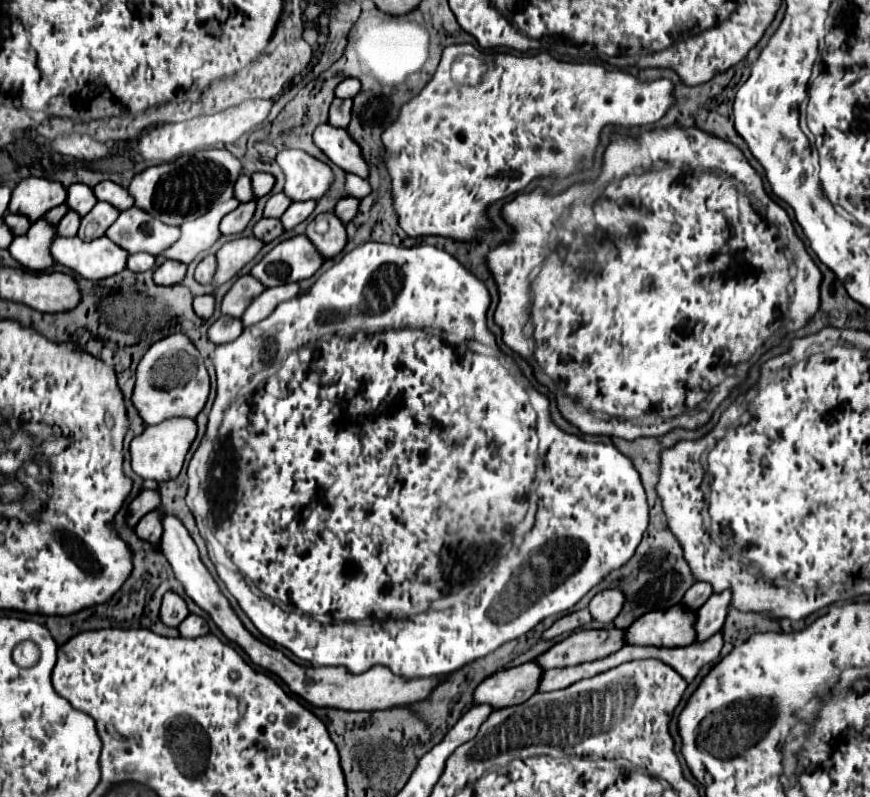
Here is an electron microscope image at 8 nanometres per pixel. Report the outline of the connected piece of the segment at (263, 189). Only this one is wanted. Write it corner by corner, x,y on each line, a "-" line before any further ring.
254,172
252,174
252,190
254,190
254,196
260,198
264,194
268,194
274,186
274,176
268,174
268,172

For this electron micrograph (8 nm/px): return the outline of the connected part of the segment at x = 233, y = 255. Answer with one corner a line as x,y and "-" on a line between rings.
250,236
250,238
236,238
228,244
224,244
216,258
218,258
218,270
214,276
214,284
220,286
228,280
232,280
260,250
262,250
264,242

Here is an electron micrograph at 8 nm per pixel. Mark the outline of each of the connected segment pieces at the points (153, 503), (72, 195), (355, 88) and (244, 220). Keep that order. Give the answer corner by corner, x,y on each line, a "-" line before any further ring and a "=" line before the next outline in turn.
142,490
140,496
130,504
128,524
136,526
144,514
156,510
158,506
160,506
160,492
158,490
=
72,184
68,188
68,196
66,196
66,204
70,210
78,212
80,216
86,216
92,206
96,204
96,196
92,194
92,188
86,186
86,184
=
346,78
346,80
342,80
340,84
338,84
338,88
336,88
336,96
338,98
342,98
342,100
346,100
346,98
354,98
358,92
360,92
360,82
356,80
356,78
=
246,202
246,204
240,204
236,210
232,210
230,214
226,214
220,222
220,232
222,234
240,234
248,222
252,220
254,216
254,208
256,208
256,202

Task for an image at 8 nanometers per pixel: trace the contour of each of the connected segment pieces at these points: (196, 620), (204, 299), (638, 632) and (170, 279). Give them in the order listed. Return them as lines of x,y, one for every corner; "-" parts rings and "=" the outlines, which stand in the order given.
188,614
184,618
184,622
178,626
180,636
184,638
198,638
198,636
206,636
208,634
208,624
204,618
196,616
196,614
=
196,296
194,298
194,312
200,318
210,318
214,314
214,306
216,306
214,296
=
684,604
652,610
638,618
626,632
628,644
640,646
688,646
694,642
694,614
=
166,260
162,266
154,272
156,284
178,284
186,276
186,264
180,264
176,260

